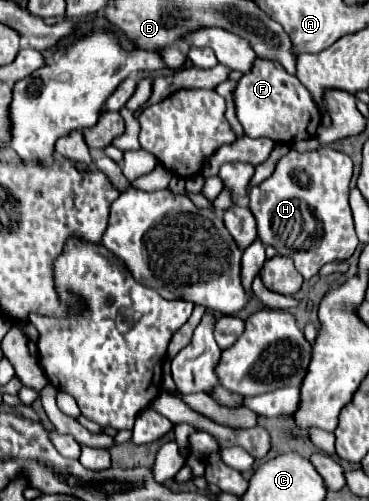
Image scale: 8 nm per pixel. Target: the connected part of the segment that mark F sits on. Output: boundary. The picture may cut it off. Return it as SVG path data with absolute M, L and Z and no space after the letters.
M256 58L252 70L238 80L236 92L232 94L236 96L236 118L250 138L270 138L276 144L294 144L296 140L312 138L312 122L316 136L316 130L322 122L322 114L316 104L312 108L308 90L296 76L288 74L274 60L264 62L264 58Z

